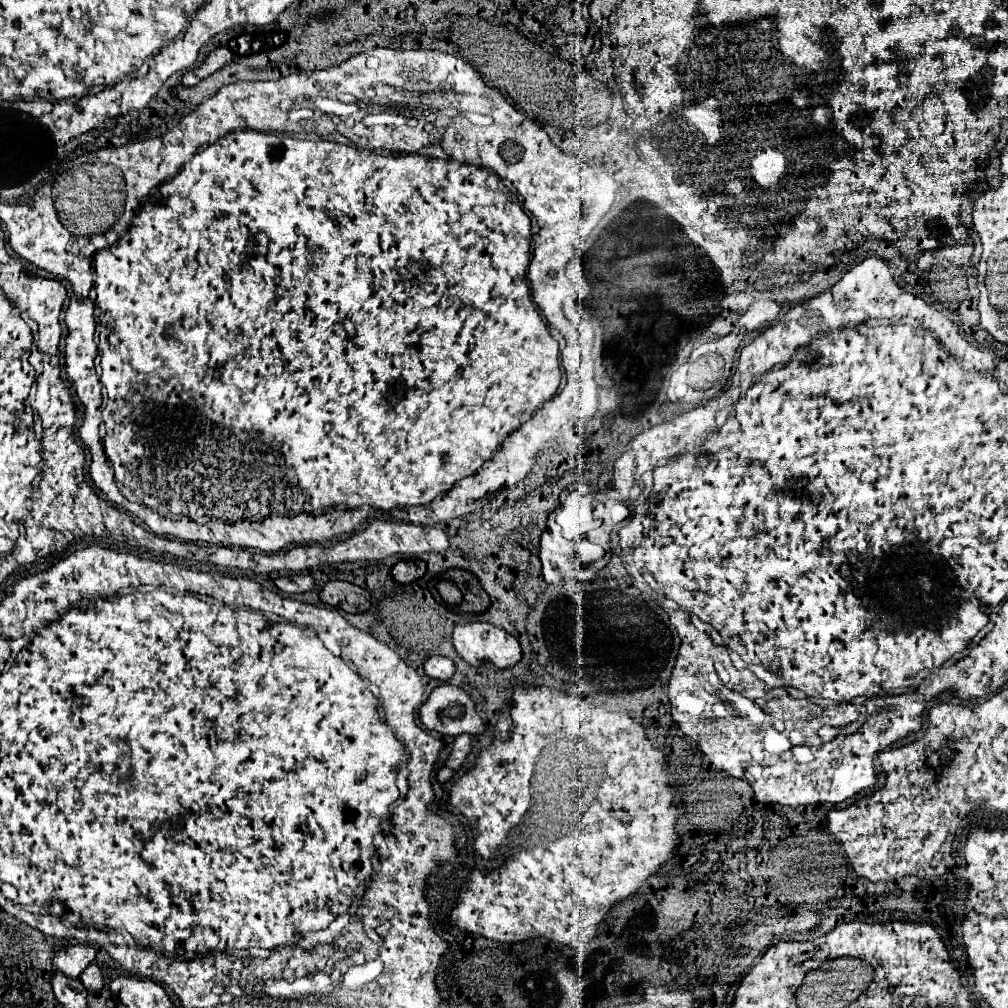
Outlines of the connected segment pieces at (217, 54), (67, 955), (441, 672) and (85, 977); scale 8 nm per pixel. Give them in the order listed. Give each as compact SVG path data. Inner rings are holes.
M216 48L208 54L208 58L204 60L204 64L200 68L196 68L192 74L198 78L198 80L204 80L206 76L210 76L212 72L220 70L222 66L226 66L228 62L232 62L232 52L228 48Z
M68 946L62 948L52 964L56 970L64 972L66 978L78 978L80 976L80 956L88 956L92 954L92 946Z
M432 656L424 662L424 670L430 678L438 678L438 680L450 680L452 674L456 672L456 666L450 658L444 658L444 656Z
M90 964L90 966L82 972L80 982L84 984L84 988L86 988L88 992L100 992L102 986L104 986L104 978L102 978L100 968L98 968L96 964Z

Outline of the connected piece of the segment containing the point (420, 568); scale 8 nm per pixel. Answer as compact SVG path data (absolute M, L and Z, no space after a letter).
M400 560L392 568L392 576L400 584L416 582L418 578L424 576L424 572L426 572L426 562L422 562L422 560Z

